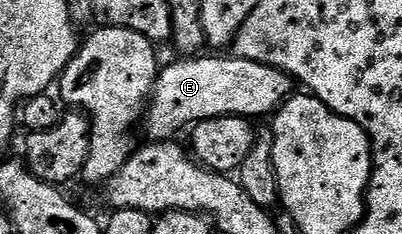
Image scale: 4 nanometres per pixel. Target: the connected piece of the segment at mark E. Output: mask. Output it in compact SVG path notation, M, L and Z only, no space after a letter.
M184 57L181 63L172 63L156 76L156 86L146 104L142 116L142 131L152 141L168 141L180 130L227 115L268 115L279 111L294 91L292 76L270 65L237 59L204 59L205 57Z

